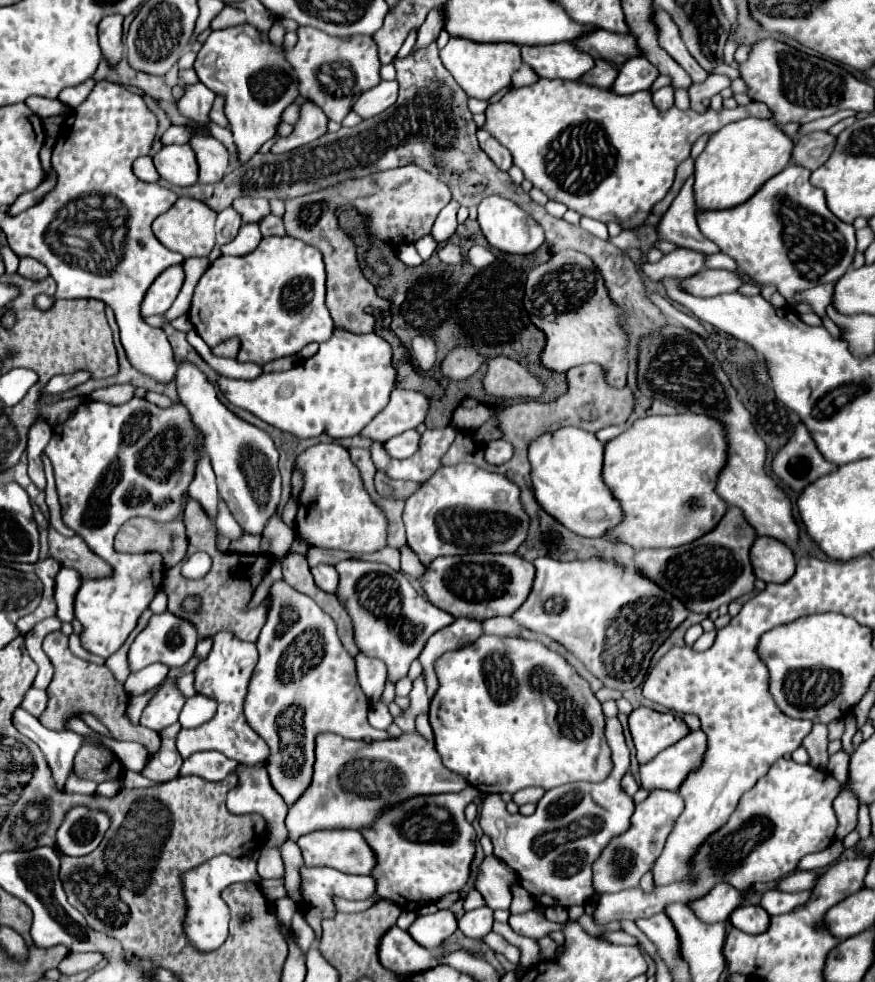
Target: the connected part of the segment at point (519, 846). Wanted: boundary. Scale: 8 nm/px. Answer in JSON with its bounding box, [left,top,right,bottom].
[479,717,635,907]

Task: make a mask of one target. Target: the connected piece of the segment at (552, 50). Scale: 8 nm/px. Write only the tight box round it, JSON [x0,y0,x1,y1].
[523,43,593,79]

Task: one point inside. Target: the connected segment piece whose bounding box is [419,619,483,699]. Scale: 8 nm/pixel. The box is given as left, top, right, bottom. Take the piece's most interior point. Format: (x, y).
(463, 631)

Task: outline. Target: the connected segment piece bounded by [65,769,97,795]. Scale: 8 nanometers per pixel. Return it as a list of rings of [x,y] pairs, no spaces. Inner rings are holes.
[[[71,769],[71,771],[69,771],[69,783],[65,783],[65,789],[67,789],[67,791],[73,791],[73,793],[91,795],[91,793],[95,793],[97,783],[95,783],[95,781],[89,781],[89,779],[85,779],[85,777],[77,777],[75,769]]]

